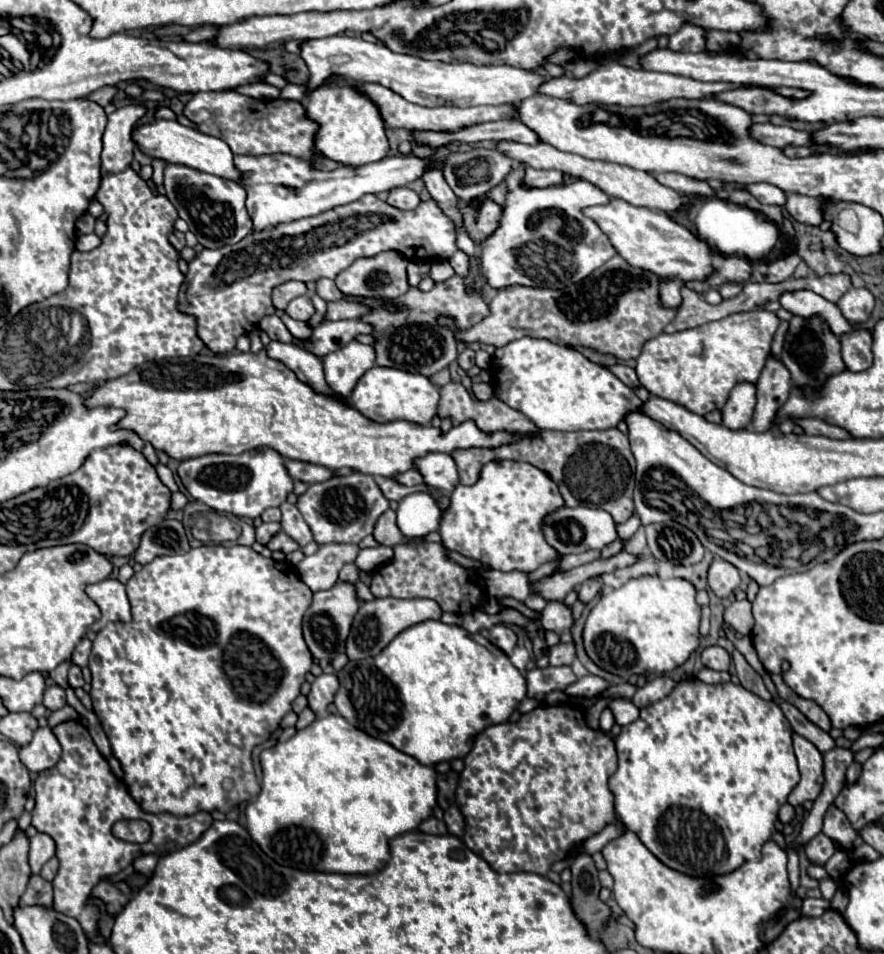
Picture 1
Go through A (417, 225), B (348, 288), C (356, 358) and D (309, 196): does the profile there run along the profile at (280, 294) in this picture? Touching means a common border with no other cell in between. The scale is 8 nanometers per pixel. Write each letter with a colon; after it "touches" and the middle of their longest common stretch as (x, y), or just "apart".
A: touches (281, 284)
B: apart
C: apart
D: apart

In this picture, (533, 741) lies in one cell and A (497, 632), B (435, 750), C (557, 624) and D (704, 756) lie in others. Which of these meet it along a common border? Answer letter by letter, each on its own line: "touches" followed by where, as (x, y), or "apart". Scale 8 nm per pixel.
A: apart
B: touches (482, 732)
C: apart
D: touches (610, 777)

